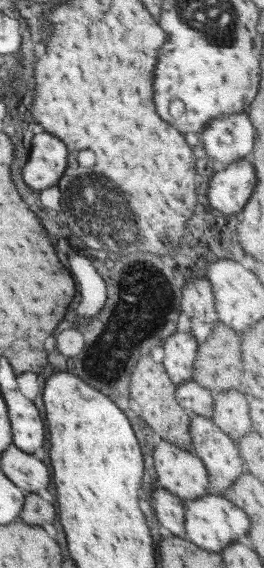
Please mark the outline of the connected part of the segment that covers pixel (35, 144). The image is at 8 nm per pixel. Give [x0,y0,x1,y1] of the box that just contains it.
[21,130,67,191]

